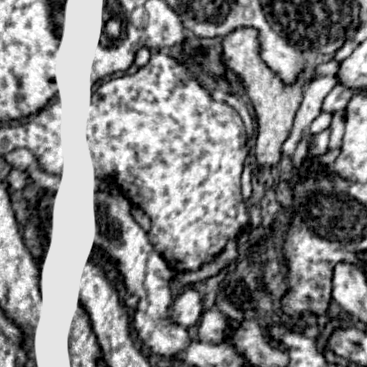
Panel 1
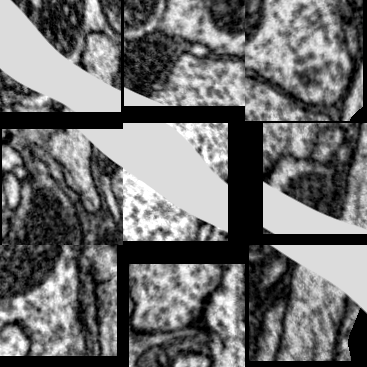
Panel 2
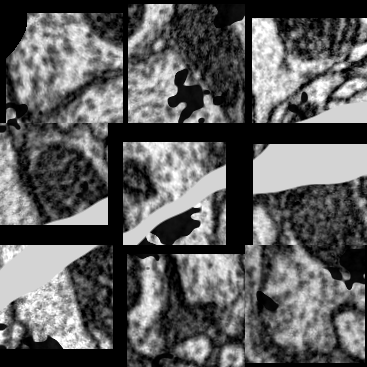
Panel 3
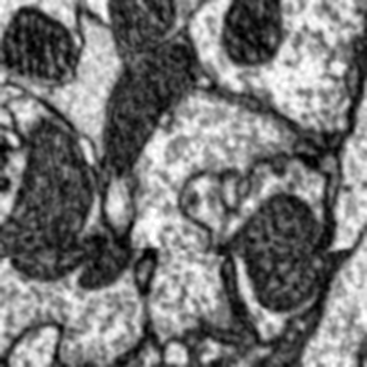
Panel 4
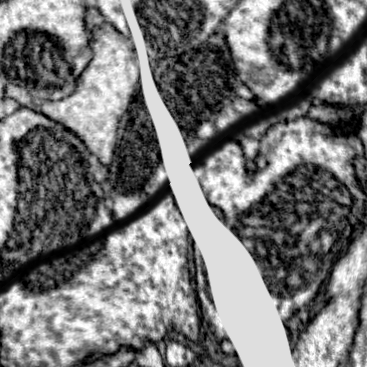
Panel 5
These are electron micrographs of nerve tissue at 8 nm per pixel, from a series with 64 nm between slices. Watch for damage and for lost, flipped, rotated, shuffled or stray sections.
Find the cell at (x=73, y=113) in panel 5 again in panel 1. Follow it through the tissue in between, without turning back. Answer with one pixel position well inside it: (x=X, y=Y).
(x=275, y=104)

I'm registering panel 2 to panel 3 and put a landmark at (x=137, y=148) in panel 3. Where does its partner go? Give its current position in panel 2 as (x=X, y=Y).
(x=195, y=137)

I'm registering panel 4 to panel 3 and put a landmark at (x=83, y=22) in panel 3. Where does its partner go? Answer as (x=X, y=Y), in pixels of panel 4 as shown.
(x=277, y=52)

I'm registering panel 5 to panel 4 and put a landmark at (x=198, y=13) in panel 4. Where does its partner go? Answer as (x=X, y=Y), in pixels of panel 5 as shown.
(x=230, y=17)

